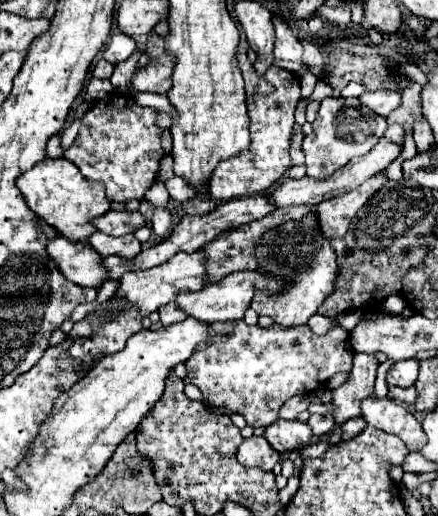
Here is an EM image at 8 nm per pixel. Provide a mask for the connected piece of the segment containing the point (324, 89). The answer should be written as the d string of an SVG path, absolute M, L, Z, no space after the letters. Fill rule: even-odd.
M318 80L318 84L316 84L314 92L312 92L312 96L310 96L308 100L318 100L318 102L322 102L326 96L332 96L332 92L334 92L334 88L332 88L330 84L326 84L326 82Z

